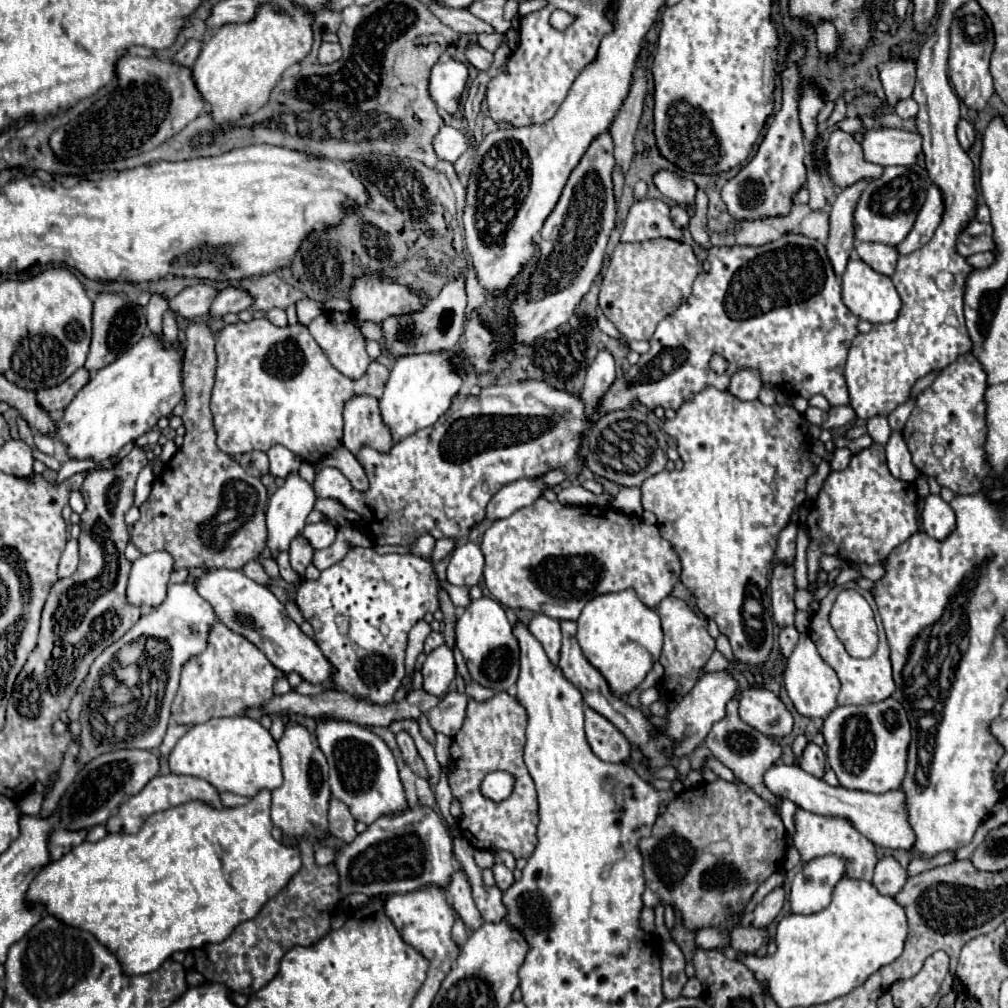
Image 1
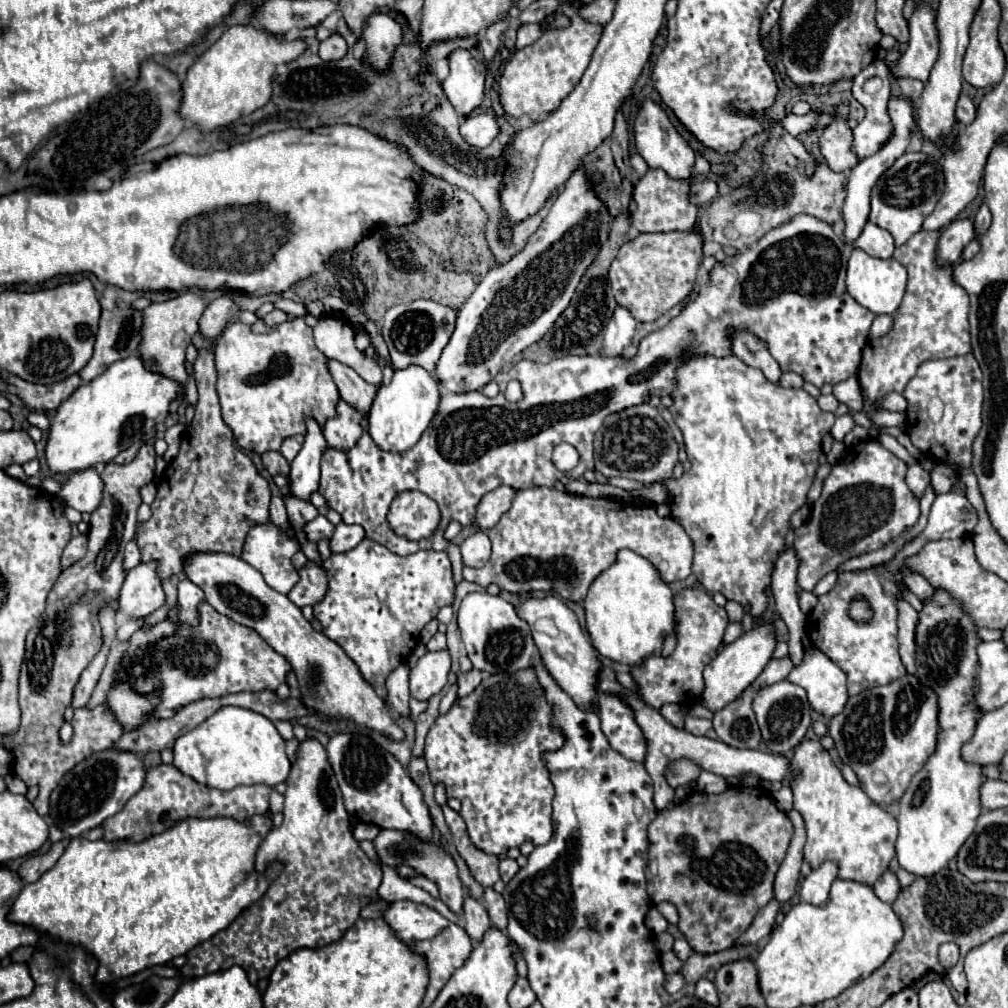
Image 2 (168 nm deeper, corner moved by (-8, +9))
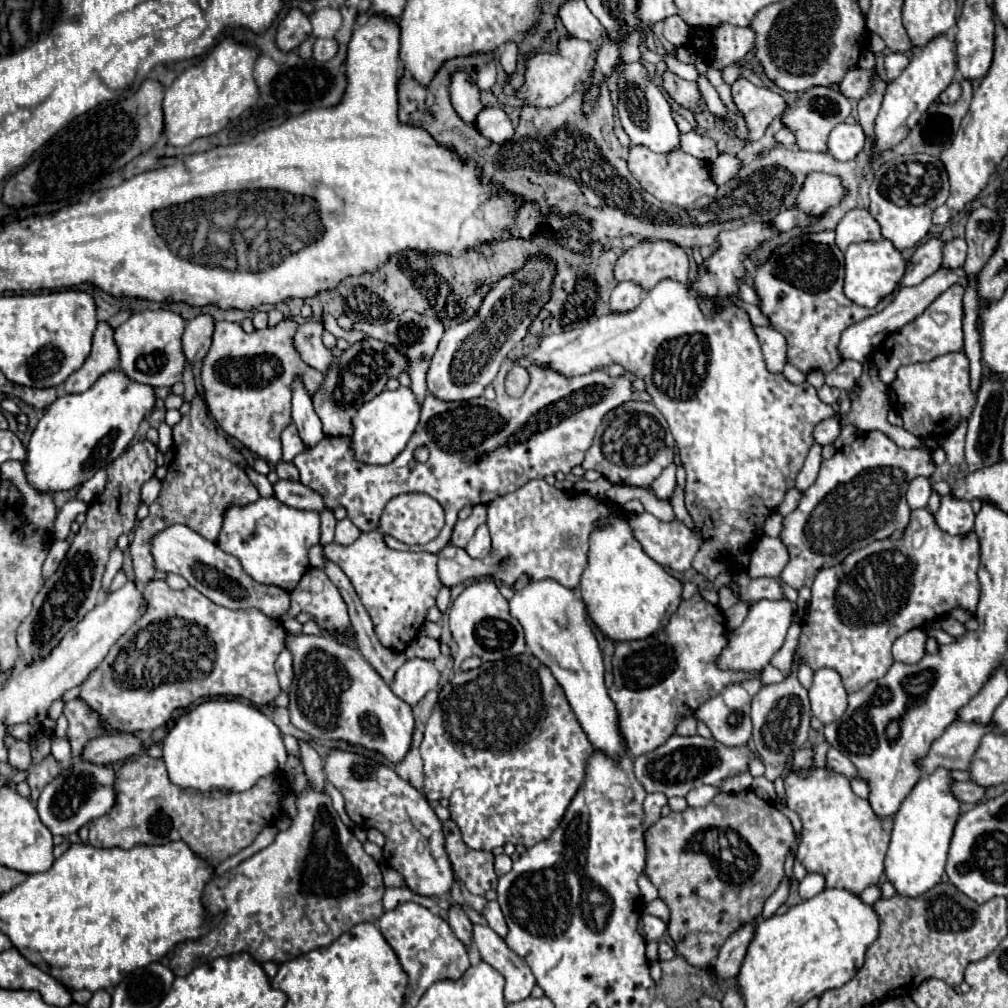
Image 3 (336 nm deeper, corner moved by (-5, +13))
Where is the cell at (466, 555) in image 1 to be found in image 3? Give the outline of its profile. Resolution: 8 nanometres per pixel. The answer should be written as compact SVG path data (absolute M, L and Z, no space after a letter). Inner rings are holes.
M482 524L476 534L472 536L472 540L468 542L468 546L464 548L472 558L484 558L490 552L490 534L488 534L488 526Z

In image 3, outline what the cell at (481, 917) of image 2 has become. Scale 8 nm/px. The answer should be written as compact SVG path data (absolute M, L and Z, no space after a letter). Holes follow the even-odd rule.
M474 924L472 938L480 950L480 956L506 978L506 986L504 986L506 1002L512 1004L528 998L532 988L536 986L536 980L524 958L512 952L490 926Z

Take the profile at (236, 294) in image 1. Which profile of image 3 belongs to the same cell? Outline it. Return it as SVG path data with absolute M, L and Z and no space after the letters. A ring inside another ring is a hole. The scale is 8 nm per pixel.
M198 314L196 318L188 320L182 346L184 346L184 354L190 364L206 356L212 344L212 334L214 334L214 318L210 314Z

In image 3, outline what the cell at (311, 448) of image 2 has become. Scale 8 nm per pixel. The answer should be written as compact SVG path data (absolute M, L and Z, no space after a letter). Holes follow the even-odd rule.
M294 382L292 390L294 390L294 394L292 394L292 420L298 428L298 434L304 442L304 446L314 448L324 438L320 418L316 416L314 408L312 408L312 398L300 386L300 382Z

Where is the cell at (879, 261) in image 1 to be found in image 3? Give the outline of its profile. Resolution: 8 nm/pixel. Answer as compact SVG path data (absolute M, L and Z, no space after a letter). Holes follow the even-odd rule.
M866 208L850 210L836 226L836 244L840 250L846 250L852 242L878 242L880 238L880 224L868 214Z

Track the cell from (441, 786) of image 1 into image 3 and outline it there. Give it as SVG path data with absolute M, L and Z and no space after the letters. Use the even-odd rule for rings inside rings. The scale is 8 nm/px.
M446 820L442 826L454 876L462 880L472 894L484 894L496 888L498 876L494 872L494 854L468 848L454 820Z

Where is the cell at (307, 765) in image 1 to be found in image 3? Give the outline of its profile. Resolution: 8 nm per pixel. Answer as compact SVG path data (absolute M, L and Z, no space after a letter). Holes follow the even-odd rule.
M308 784L296 798L296 810L298 812L292 818L290 828L280 830L270 846L262 848L206 886L202 898L204 906L212 914L224 912L224 918L198 942L182 942L176 946L174 958L170 960L170 970L174 972L174 976L186 976L200 964L208 964L220 956L234 956L242 952L248 952L258 964L282 964L314 948L330 946L352 926L360 922L378 922L380 914L384 914L382 896L386 886L382 882L382 872L376 860L364 852L362 842L350 832L350 828L344 826L332 806L332 798L328 796L328 792L316 792L316 788Z

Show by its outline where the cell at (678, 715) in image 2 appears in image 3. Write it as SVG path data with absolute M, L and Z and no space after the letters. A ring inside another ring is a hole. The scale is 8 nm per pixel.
M694 716L680 718L678 724L676 724L676 732L680 736L692 736L692 734L696 734L696 720L694 720Z

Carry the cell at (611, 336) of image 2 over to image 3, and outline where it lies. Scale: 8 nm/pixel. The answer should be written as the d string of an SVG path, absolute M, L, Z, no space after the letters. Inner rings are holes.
M620 282L610 296L610 310L616 314L632 312L640 304L640 298L642 298L640 286L636 286L634 282Z

